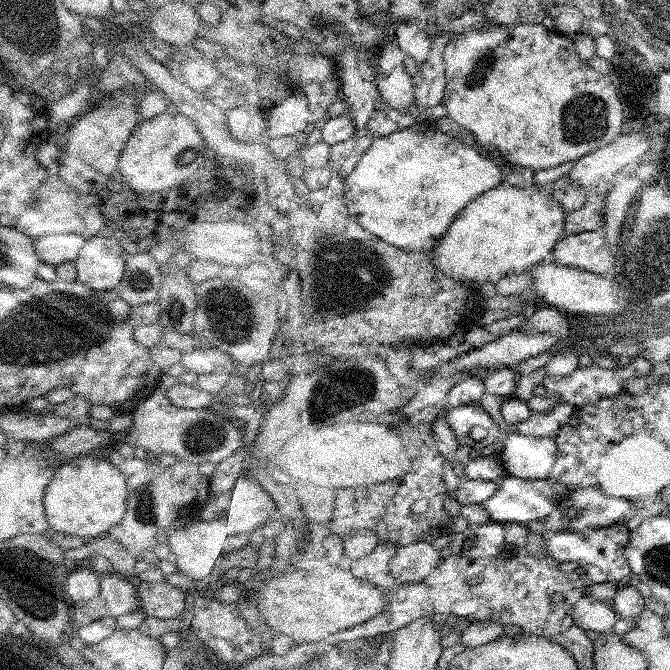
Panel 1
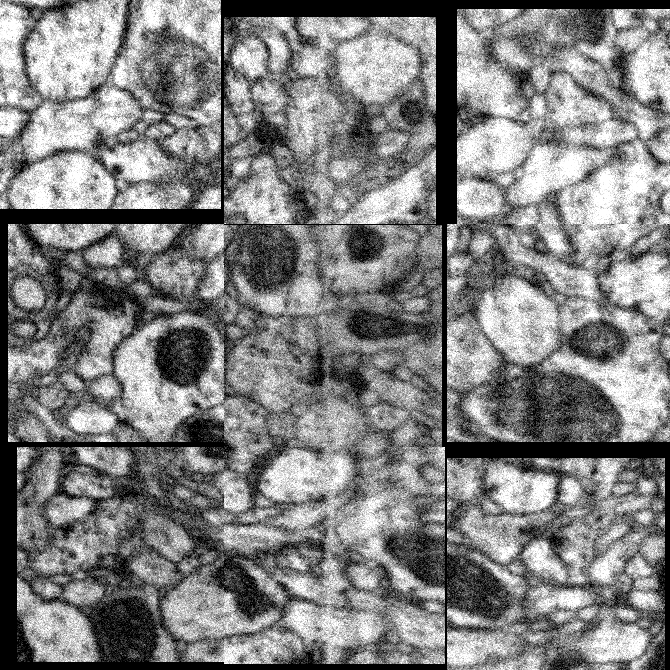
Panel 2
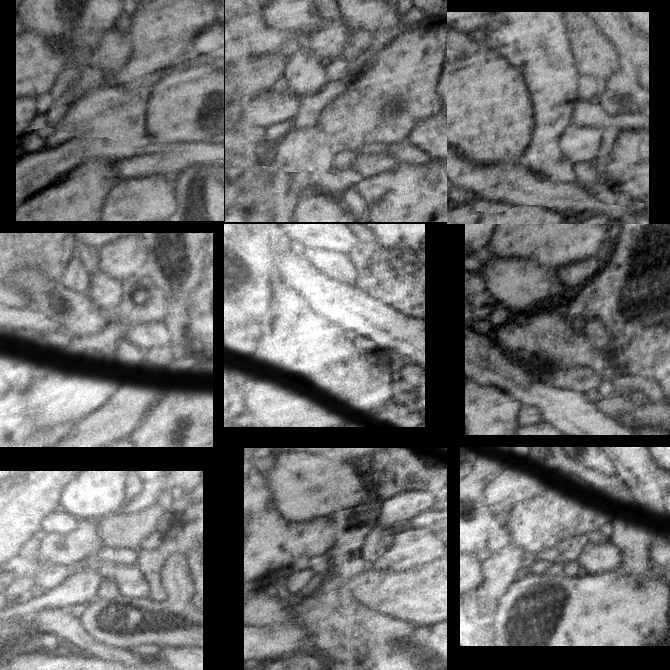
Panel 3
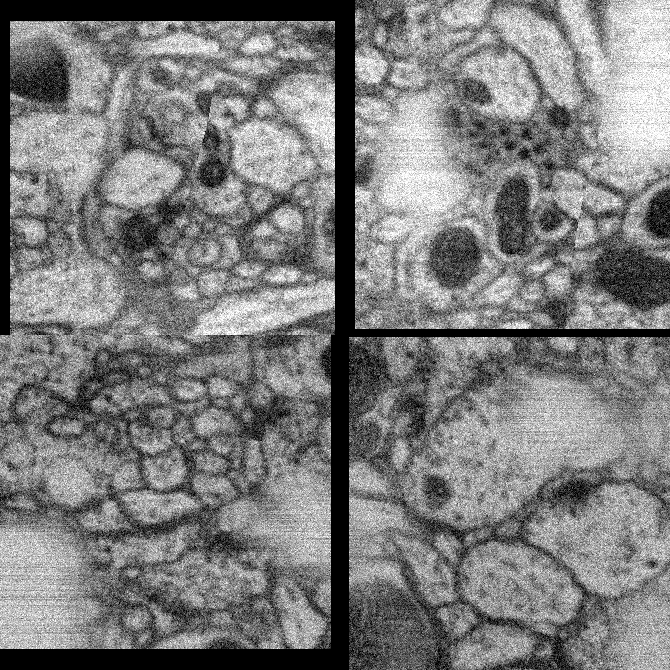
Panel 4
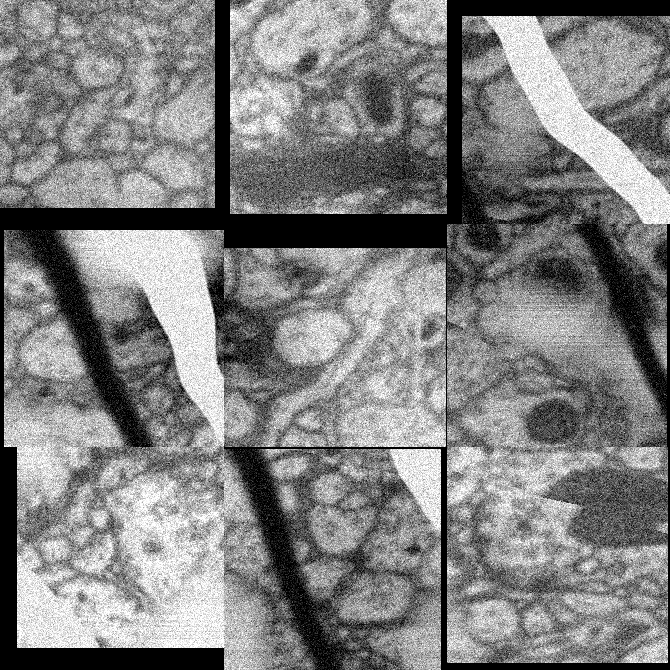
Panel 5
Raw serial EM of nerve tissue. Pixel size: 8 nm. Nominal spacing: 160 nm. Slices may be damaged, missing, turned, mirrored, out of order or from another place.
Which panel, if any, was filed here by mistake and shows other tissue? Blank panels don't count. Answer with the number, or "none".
none

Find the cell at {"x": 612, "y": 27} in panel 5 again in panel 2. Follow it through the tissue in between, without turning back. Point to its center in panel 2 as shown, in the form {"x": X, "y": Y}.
{"x": 66, "y": 193}

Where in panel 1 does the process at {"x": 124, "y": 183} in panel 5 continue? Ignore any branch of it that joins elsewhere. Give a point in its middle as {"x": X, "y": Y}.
{"x": 53, "y": 249}

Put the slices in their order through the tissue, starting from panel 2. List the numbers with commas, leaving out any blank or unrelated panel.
2, 3, 4, 1, 5

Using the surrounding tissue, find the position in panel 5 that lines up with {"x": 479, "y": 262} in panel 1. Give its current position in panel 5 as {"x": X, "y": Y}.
{"x": 582, "y": 86}

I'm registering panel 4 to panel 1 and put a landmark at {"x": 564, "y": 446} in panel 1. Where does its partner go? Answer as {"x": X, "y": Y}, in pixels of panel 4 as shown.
{"x": 140, "y": 455}

